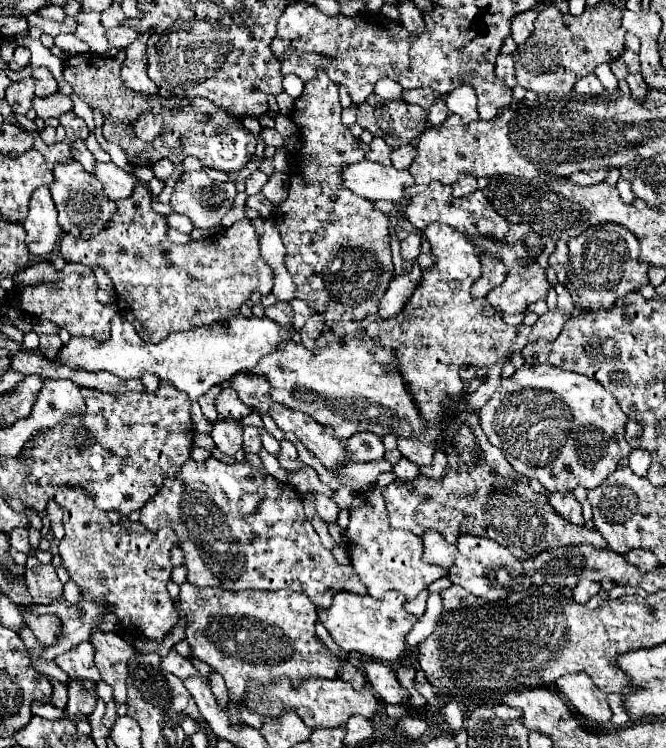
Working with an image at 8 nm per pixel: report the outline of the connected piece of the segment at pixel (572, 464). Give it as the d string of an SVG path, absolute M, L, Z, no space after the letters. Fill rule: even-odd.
M522 365L510 379L502 379L502 385L480 409L480 421L488 441L504 453L514 471L528 479L538 479L550 493L570 493L578 485L584 489L598 487L632 451L624 437L628 417L624 417L616 397L596 379L552 365Z

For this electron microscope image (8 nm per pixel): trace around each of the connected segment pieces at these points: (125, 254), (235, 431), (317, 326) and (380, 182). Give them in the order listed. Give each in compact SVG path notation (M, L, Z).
M138 183L132 197L116 201L112 221L96 237L83 240L62 235L60 255L67 262L90 268L94 263L106 267L116 289L118 311L148 343L162 341L176 331L228 321L228 317L240 313L240 305L254 291L272 291L272 269L260 257L258 237L250 219L186 245L170 243L166 231L168 219L152 209L146 185Z
M234 419L216 421L212 439L216 443L216 449L226 455L236 455L236 451L242 449L242 429L234 423Z
M316 313L316 315L312 315L306 323L304 323L304 329L302 329L302 333L300 333L300 339L302 339L302 343L304 345L312 345L312 341L320 335L320 329L324 327L324 319Z
M360 161L344 169L344 187L352 193L366 197L370 201L392 201L400 203L404 199L406 187L414 185L408 169L400 171L392 165L380 165L372 161Z

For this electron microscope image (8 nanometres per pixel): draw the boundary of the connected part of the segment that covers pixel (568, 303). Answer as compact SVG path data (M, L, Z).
M558 283L558 285L554 285L554 291L558 293L558 307L564 313L568 313L568 317L572 317L574 315L574 305L572 305L572 295L568 293L568 289Z

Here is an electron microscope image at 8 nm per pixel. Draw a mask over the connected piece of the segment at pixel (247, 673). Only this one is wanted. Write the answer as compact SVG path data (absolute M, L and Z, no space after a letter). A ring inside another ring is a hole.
M190 581L180 585L180 595L174 599L178 615L186 615L186 641L192 647L192 655L218 671L228 687L228 699L240 705L240 717L250 727L260 729L266 717L252 713L244 701L248 683L268 685L280 677L290 677L294 685L308 677L336 677L350 681L356 689L366 685L364 673L350 661L340 659L316 641L314 623L318 619L316 607L304 593L296 591L224 591L212 587L196 587Z

